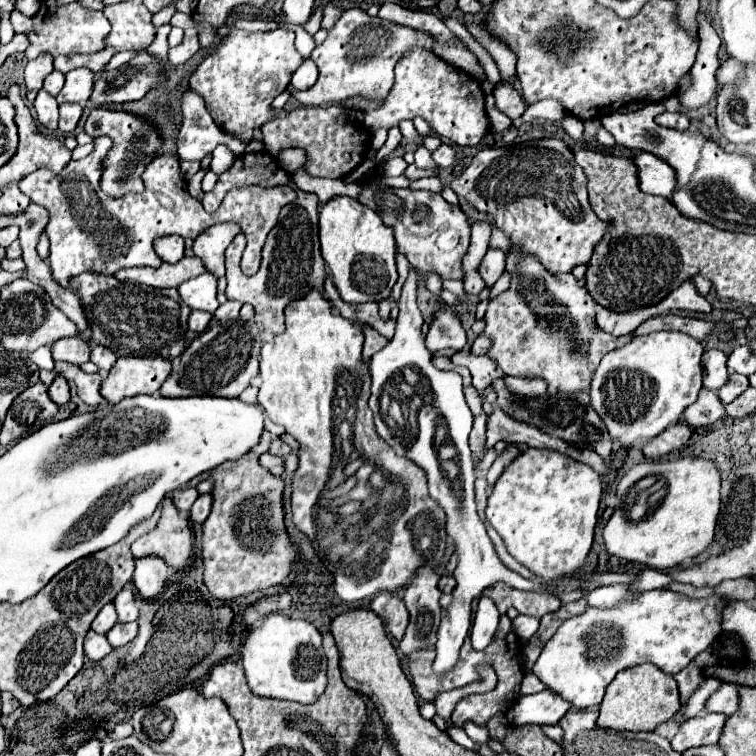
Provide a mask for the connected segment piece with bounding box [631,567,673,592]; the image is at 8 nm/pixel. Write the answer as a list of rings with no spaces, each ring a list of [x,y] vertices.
[[[645,568],[639,576],[639,580],[635,584],[631,584],[631,590],[639,590],[639,592],[645,592],[645,590],[655,590],[655,588],[661,588],[665,584],[673,582],[665,572],[661,570],[655,570],[655,568]]]

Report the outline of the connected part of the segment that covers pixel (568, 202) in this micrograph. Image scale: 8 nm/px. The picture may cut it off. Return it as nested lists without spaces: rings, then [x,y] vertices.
[[[557,138],[533,140],[517,146],[501,146],[501,148],[483,148],[475,154],[473,162],[449,184],[449,188],[463,200],[473,202],[477,210],[485,210],[493,214],[493,220],[501,230],[505,230],[513,238],[515,250],[535,254],[541,264],[553,274],[571,272],[573,266],[589,262],[593,254],[593,246],[603,238],[607,222],[601,222],[589,206],[587,200],[587,178],[581,166],[575,162],[573,152]]]

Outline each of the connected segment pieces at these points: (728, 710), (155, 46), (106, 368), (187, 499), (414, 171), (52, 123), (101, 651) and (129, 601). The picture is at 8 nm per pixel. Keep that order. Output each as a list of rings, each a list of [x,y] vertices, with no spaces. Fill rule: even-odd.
[[[721,684],[721,688],[709,696],[705,702],[705,712],[721,712],[725,716],[731,716],[739,706],[739,694],[735,684]]]
[[[163,24],[155,34],[153,44],[147,48],[147,54],[153,54],[153,58],[159,58],[163,62],[163,66],[169,66],[169,62],[167,62],[167,50],[169,50],[167,36],[169,36],[169,32],[171,32],[171,26]]]
[[[95,346],[91,350],[91,362],[99,368],[101,376],[105,376],[110,371],[116,360],[117,356],[109,348],[105,348],[105,346]]]
[[[181,488],[181,490],[175,490],[173,492],[173,504],[177,506],[177,510],[181,510],[181,514],[187,514],[191,504],[197,500],[199,492],[195,488]]]
[[[409,164],[405,170],[405,176],[409,180],[419,180],[419,178],[427,178],[427,176],[437,176],[437,168],[417,168],[415,164]]]
[[[39,90],[37,98],[35,98],[35,110],[37,110],[39,122],[43,126],[47,126],[49,130],[57,130],[59,104],[57,104],[57,100],[51,94],[47,94],[45,90]]]
[[[93,630],[87,632],[85,636],[85,654],[93,660],[93,662],[99,662],[103,656],[107,656],[111,652],[111,644],[107,640],[107,636],[101,636]]]
[[[125,586],[113,600],[115,608],[117,608],[117,616],[119,622],[133,622],[139,618],[139,608],[137,608],[137,600],[135,594],[129,586]]]

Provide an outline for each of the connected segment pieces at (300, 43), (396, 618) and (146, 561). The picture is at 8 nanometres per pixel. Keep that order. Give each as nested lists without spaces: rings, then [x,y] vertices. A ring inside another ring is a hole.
[[[288,24],[283,28],[293,30],[295,38],[295,47],[297,51],[303,56],[303,58],[308,58],[311,55],[311,52],[316,47],[316,43],[313,39],[313,36],[308,34],[302,27]]]
[[[381,592],[373,598],[371,602],[371,610],[385,620],[387,630],[393,634],[395,640],[401,640],[405,634],[405,628],[409,624],[409,612],[405,610],[405,604],[401,602],[399,596],[391,594],[391,592]]]
[[[143,556],[135,560],[135,570],[131,580],[137,586],[139,594],[149,600],[155,598],[155,594],[161,594],[171,574],[173,574],[171,566],[165,564],[159,556]]]

